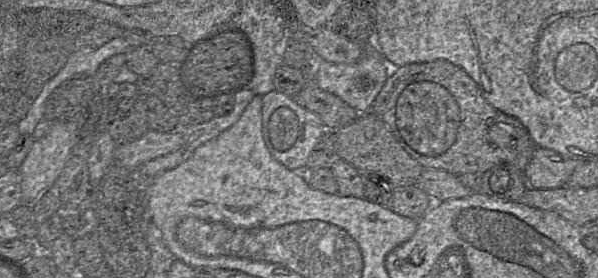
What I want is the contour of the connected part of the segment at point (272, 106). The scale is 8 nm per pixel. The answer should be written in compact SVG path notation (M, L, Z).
M278 91L262 96L262 134L272 156L293 171L304 171L314 147L321 140L327 127L314 112L300 106L293 97Z

